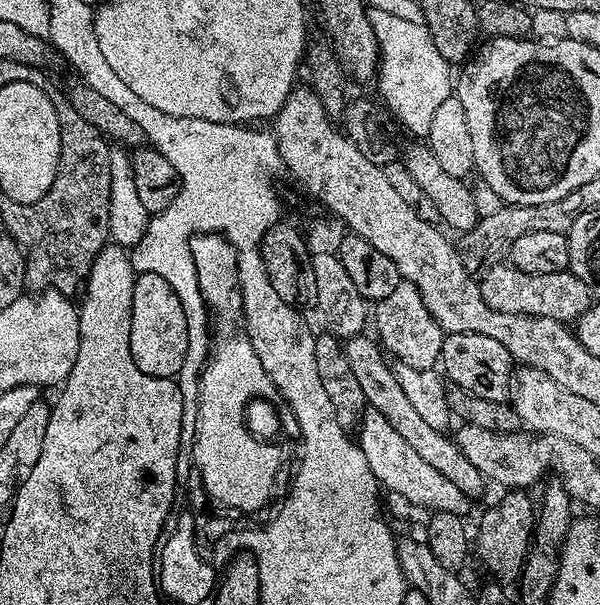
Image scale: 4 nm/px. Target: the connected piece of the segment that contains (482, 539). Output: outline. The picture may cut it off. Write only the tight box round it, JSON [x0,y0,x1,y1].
[473,488,537,583]

